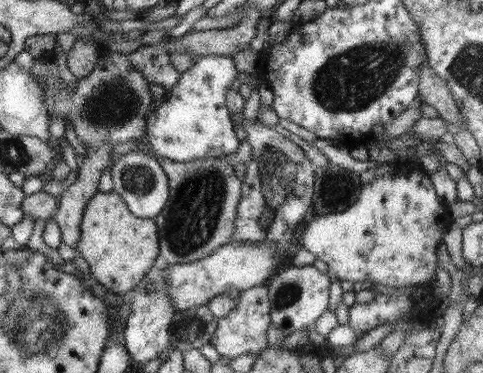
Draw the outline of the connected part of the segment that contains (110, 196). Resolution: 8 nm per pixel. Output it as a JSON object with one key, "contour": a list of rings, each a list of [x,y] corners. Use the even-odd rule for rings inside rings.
{"contour":[[[113,190],[98,192],[86,209],[80,224],[80,255],[90,267],[90,273],[104,288],[121,295],[129,295],[150,273],[159,256],[159,237],[155,220],[139,218],[128,211],[126,203]]]}

